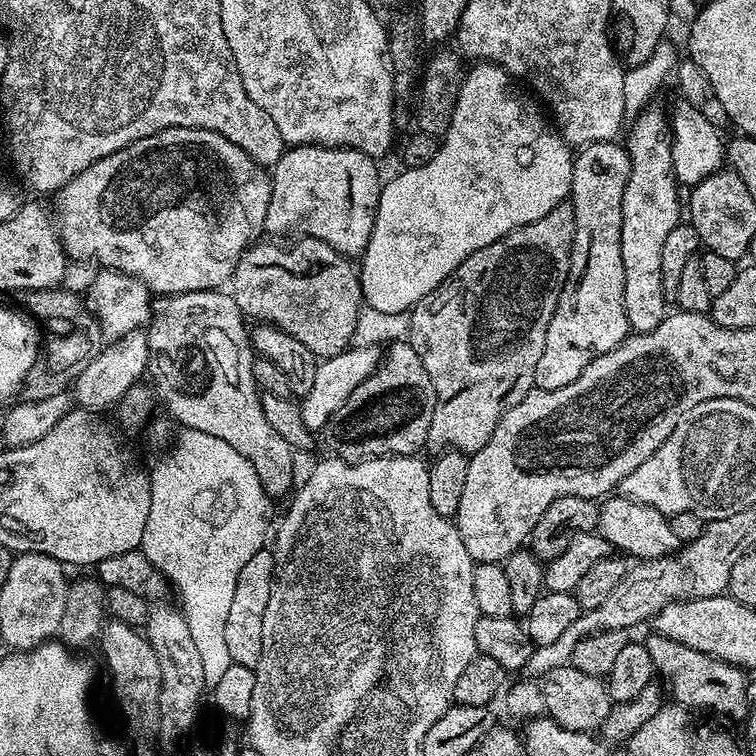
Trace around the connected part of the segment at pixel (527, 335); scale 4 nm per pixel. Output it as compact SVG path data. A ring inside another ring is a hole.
M565 202L554 206L554 210L550 210L550 214L542 214L542 218L538 218L538 222L518 226L510 234L498 238L498 242L490 242L490 246L470 254L470 258L466 258L466 262L462 262L462 266L453 270L439 286L430 290L430 294L426 294L426 298L422 298L410 310L412 321L407 339L414 346L418 358L422 358L422 366L426 366L426 374L430 374L430 382L434 386L436 395L434 414L428 431L428 444L431 447L436 447L436 450L455 450L465 454L482 450L482 446L486 446L486 442L490 442L490 434L494 434L496 424L504 417L506 410L518 406L518 402L522 402L522 398L526 398L526 394L536 388L538 358L542 358L542 350L546 346L546 330L550 330L550 318L554 318L554 310L558 306L560 292L564 289L564 283L568 277L575 229L572 203Z

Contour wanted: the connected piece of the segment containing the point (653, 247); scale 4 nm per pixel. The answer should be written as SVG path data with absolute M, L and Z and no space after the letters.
M649 106L631 121L627 129L626 147L630 158L630 178L622 194L622 270L624 271L624 297L628 326L633 333L649 332L663 322L666 315L664 299L666 293L662 282L662 245L670 230L682 220L682 192L674 174L672 157L672 126L670 116L655 106Z

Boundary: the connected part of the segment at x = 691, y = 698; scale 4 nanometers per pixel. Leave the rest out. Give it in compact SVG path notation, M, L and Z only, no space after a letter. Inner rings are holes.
M649 636L643 643L646 650L650 650L653 669L668 679L672 687L671 699L675 703L683 704L689 710L701 708L704 712L717 712L732 720L743 721L747 717L750 680L744 677L747 676L745 669L735 668L710 654L702 654L702 650L690 650L690 646L682 646L682 642L674 642L669 636Z

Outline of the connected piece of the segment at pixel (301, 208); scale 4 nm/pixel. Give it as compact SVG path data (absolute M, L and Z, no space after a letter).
M298 144L289 147L282 154L282 158L278 158L276 164L271 165L270 175L272 177L272 189L270 190L270 206L266 210L266 222L264 223L264 232L296 232L300 236L313 236L322 242L326 242L326 246L334 246L334 250L338 250L342 255L349 258L359 258L364 255L366 250L366 242L370 240L370 230L374 230L374 218L378 210L378 202L380 201L380 189L382 187L382 179L380 180L380 172L376 169L377 161L373 157L362 154L353 148L325 148L323 144Z

